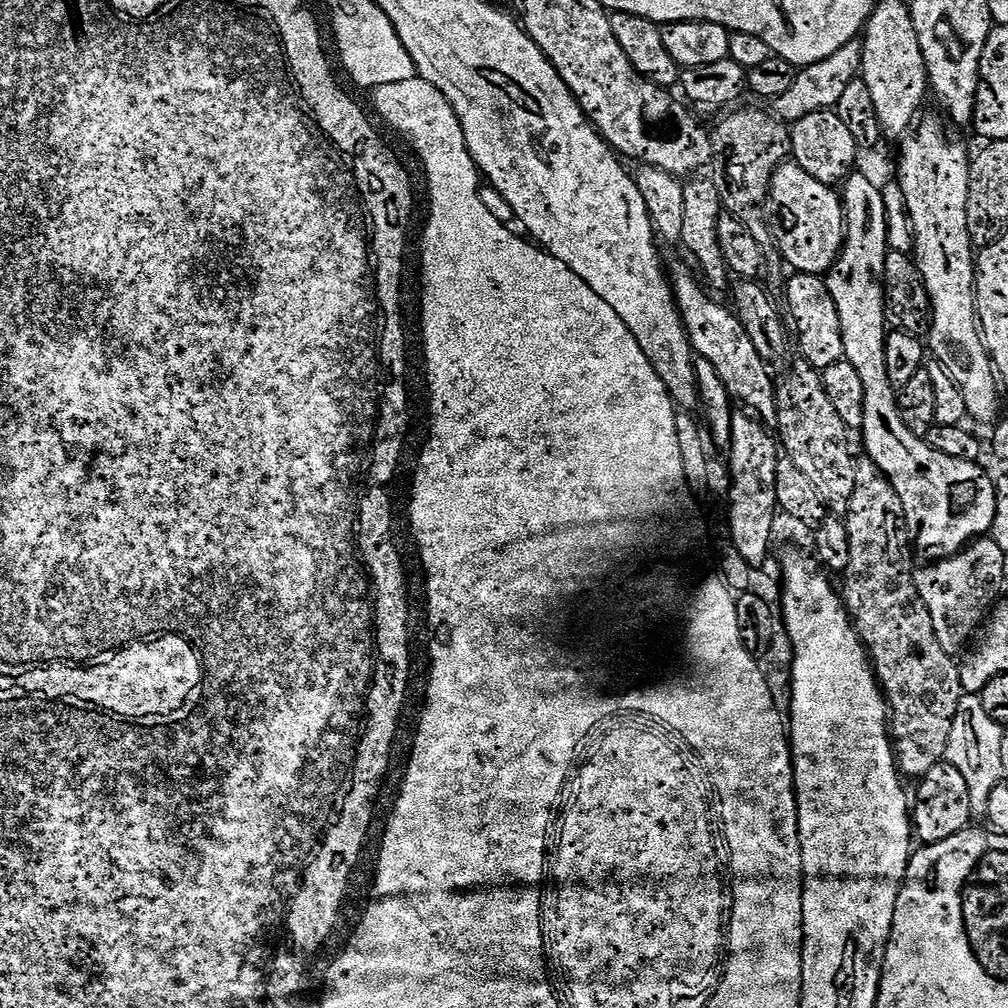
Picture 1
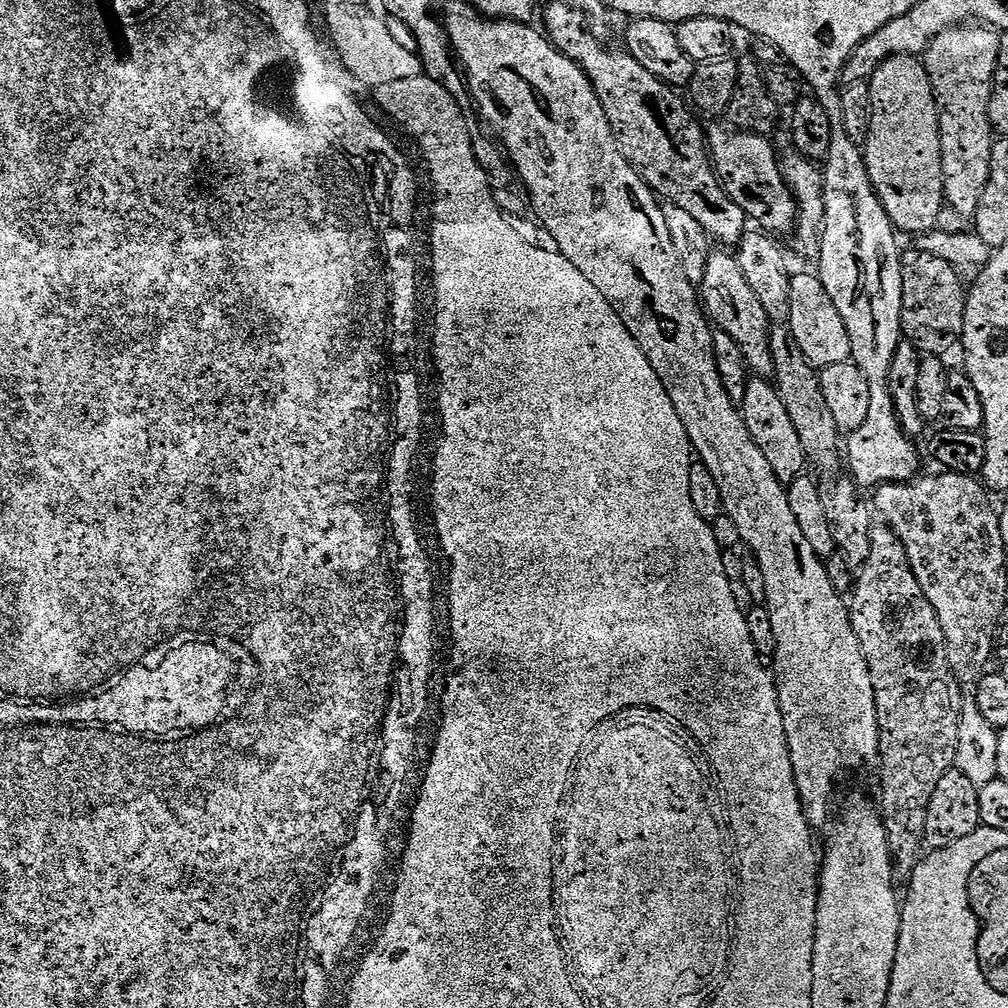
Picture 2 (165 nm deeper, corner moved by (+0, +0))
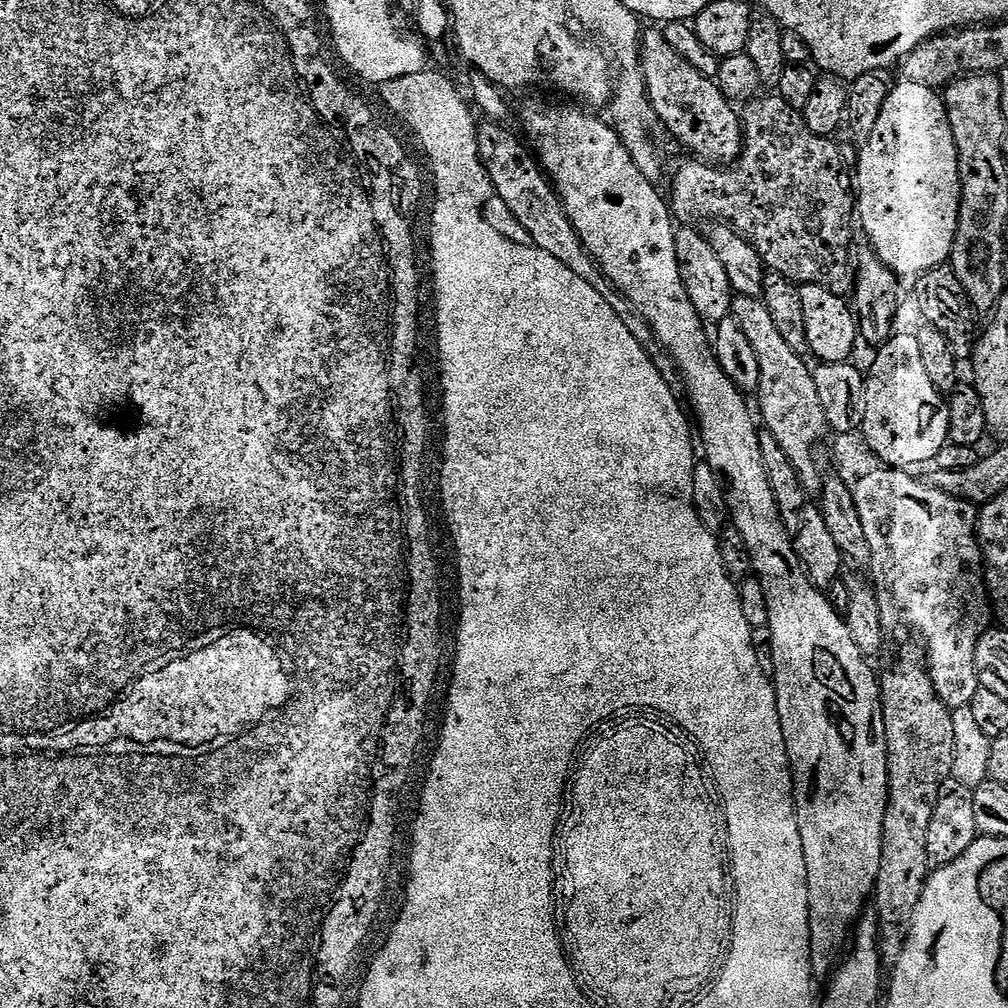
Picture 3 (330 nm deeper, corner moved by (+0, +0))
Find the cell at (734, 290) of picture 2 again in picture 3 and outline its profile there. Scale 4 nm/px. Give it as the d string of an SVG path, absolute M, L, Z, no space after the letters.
M736 296L730 314L738 322L746 338L750 339L750 346L758 357L758 366L761 367L762 375L756 393L756 408L761 425L785 451L786 458L790 460L799 481L802 482L805 495L810 498L819 497L825 477L816 462L816 448L830 429L822 402L819 401L813 369L810 366L808 368L805 364L807 361L788 347L772 319L769 308L759 297Z

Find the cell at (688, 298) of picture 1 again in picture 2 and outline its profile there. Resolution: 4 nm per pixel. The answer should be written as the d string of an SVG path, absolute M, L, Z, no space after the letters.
M768 378L749 379L748 389L745 390L743 396L739 397L738 407L740 417L746 422L746 430L750 430L750 438L754 438L754 446L762 450L778 482L787 486L805 475L809 467L806 450L802 450L802 442L798 442L798 430L794 430L794 421L790 419L782 398L776 393L775 383Z

